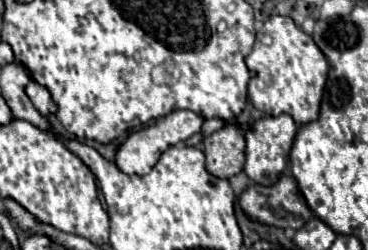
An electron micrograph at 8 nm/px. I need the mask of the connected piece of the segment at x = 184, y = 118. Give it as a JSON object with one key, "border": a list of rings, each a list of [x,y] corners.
{"border":[[[173,111],[173,113],[157,119],[153,125],[147,125],[147,127],[139,129],[139,131],[129,133],[129,137],[115,151],[115,165],[121,171],[125,171],[127,175],[133,175],[133,173],[145,175],[145,173],[151,171],[151,167],[157,163],[159,155],[165,149],[169,149],[169,147],[173,147],[177,143],[183,143],[193,133],[199,133],[201,123],[203,123],[203,119],[197,113],[193,113],[193,111]]]}

